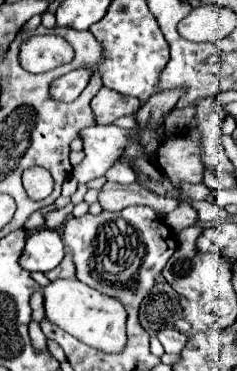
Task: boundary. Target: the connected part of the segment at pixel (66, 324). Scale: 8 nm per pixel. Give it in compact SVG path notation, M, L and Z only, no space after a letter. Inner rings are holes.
M55 280L47 288L45 294L45 318L83 344L101 350L105 354L119 354L127 344L127 330L125 330L125 308L121 308L119 300L103 296L101 292L89 288L81 280Z

